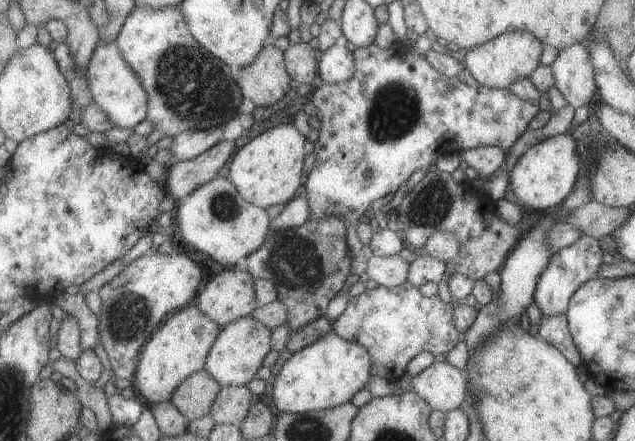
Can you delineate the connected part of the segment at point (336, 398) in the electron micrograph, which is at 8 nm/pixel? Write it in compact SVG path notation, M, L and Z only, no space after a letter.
M333 328L317 344L296 352L283 366L274 386L274 398L283 413L334 409L351 402L373 378L374 358L366 346L345 340Z

